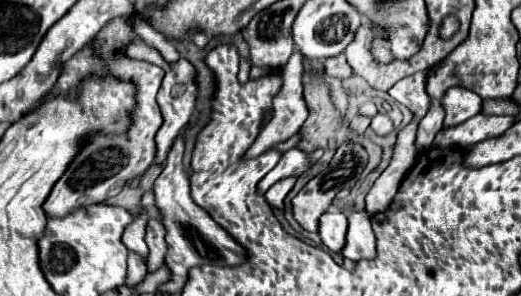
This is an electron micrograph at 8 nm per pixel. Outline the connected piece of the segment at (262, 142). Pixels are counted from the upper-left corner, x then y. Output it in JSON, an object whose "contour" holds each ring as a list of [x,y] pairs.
{"contour":[[[294,50],[294,54],[290,56],[288,64],[282,68],[282,88],[280,92],[276,94],[274,102],[272,102],[272,108],[274,108],[274,118],[262,128],[262,132],[258,134],[256,142],[248,148],[248,152],[244,154],[244,160],[250,160],[250,158],[256,158],[260,156],[262,152],[266,152],[268,148],[272,148],[274,144],[282,142],[282,140],[288,140],[292,134],[296,134],[300,130],[300,126],[304,124],[304,120],[308,118],[308,108],[306,108],[306,102],[304,102],[304,96],[302,96],[302,54],[298,50]]]}

